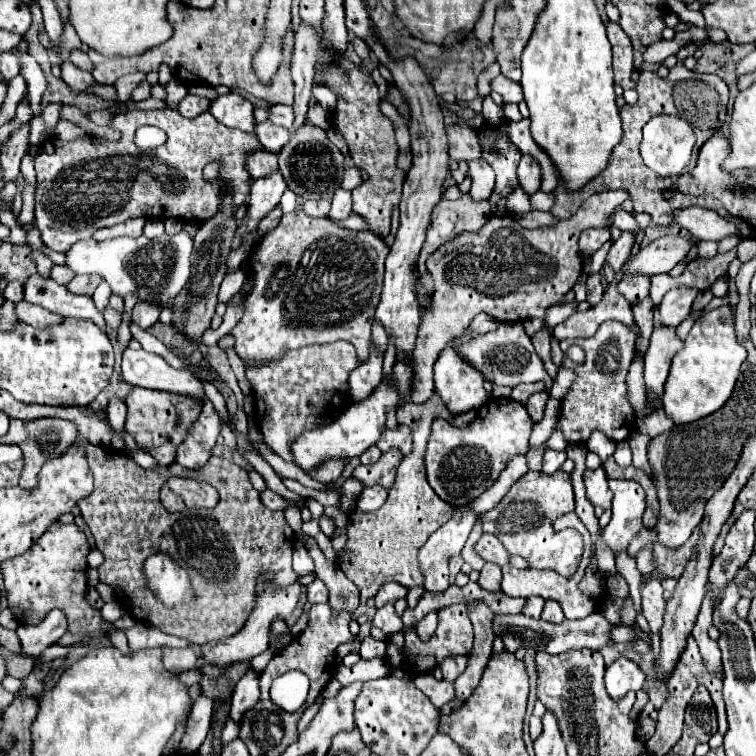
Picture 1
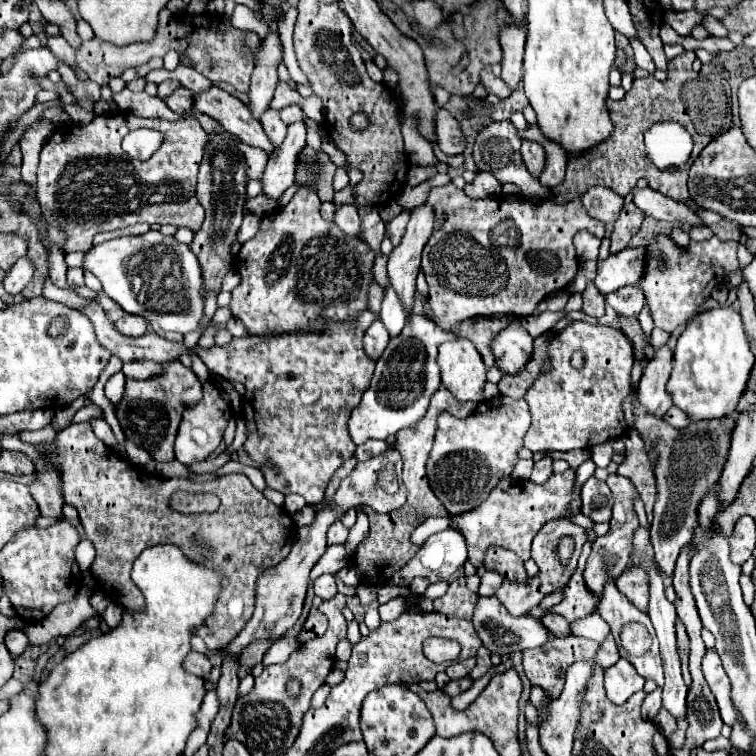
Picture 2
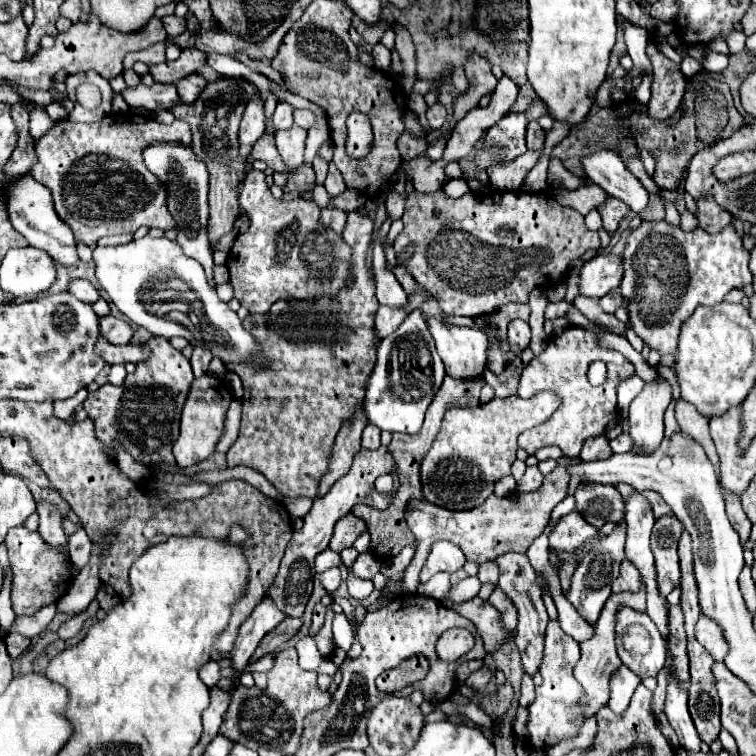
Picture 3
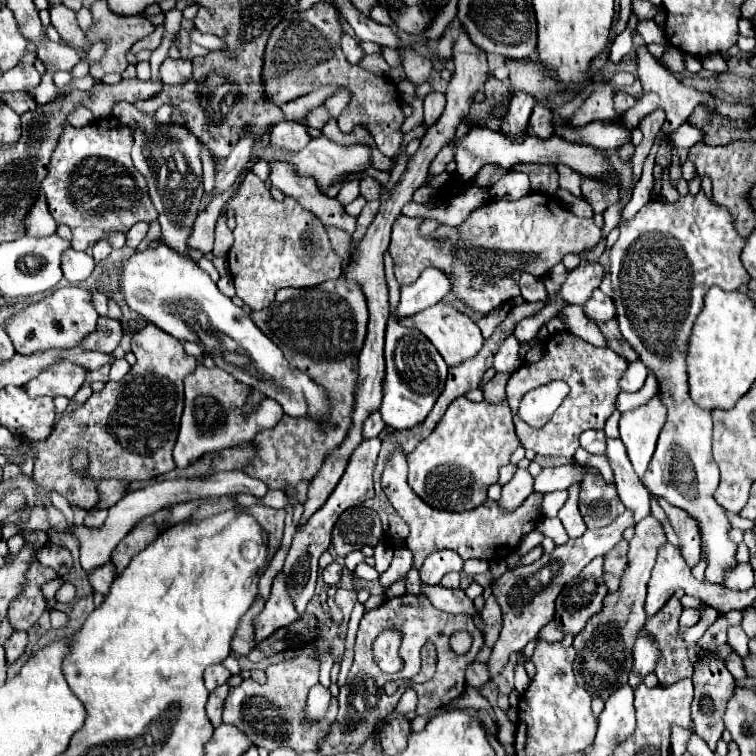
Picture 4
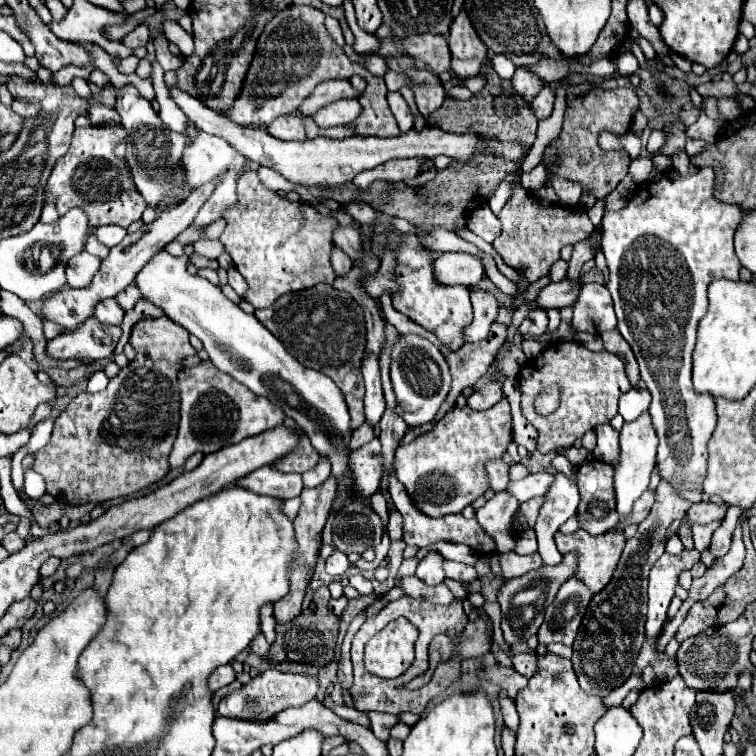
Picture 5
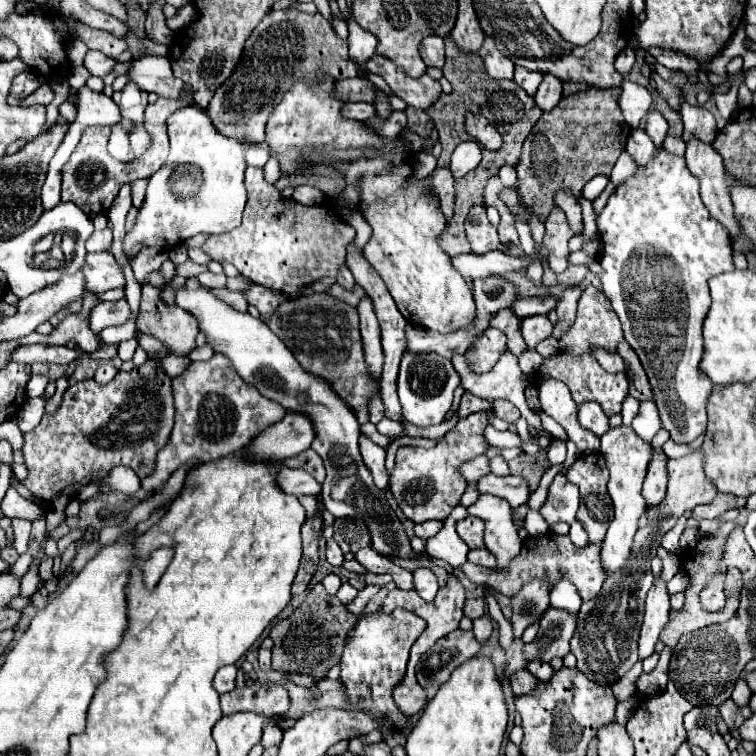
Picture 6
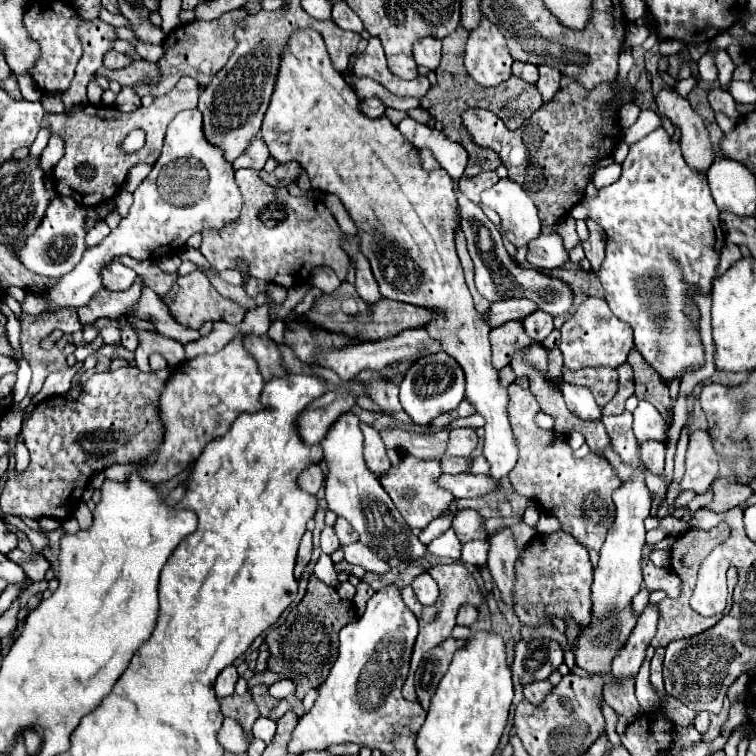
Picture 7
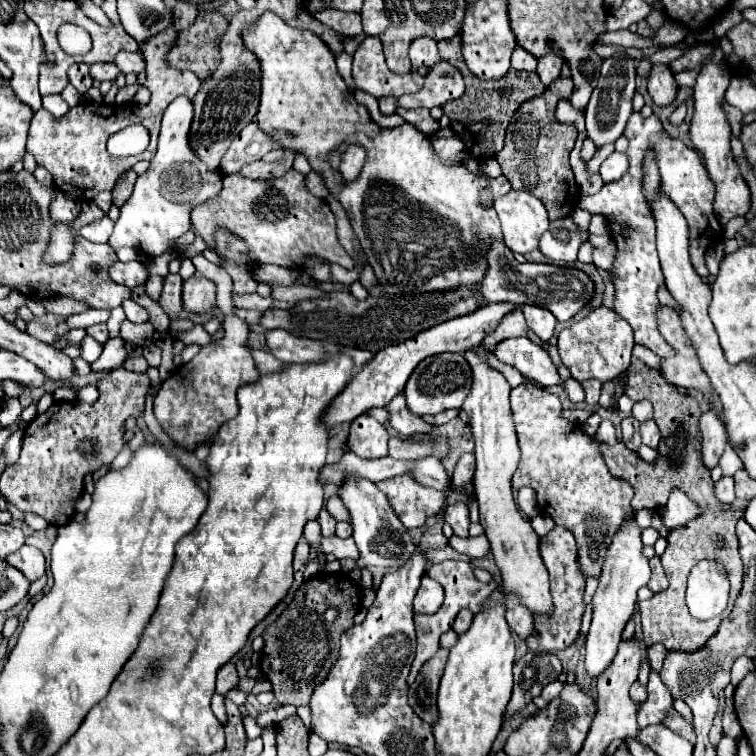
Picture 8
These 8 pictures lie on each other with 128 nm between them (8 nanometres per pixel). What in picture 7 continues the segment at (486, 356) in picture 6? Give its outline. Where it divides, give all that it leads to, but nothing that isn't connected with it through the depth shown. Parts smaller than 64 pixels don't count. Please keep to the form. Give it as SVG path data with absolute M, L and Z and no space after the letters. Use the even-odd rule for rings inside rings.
M508 322L490 330L490 344L492 344L492 366L500 370L510 364L512 354L518 348L532 344L532 340L526 336L522 322Z

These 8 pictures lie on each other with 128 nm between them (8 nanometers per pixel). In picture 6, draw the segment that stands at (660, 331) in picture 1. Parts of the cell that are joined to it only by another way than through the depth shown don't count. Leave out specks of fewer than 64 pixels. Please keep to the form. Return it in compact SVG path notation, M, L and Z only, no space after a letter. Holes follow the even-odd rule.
M630 426L610 428L610 432L606 432L600 438L600 442L602 442L600 452L606 458L606 466L610 470L608 492L614 502L614 520L612 520L606 540L604 540L602 564L608 570L608 574L612 574L612 572L616 572L616 568L620 568L628 560L632 538L638 530L638 518L646 512L644 496L640 492L642 492L642 482L648 472L648 464L652 460L652 446L650 446L650 442L642 440Z

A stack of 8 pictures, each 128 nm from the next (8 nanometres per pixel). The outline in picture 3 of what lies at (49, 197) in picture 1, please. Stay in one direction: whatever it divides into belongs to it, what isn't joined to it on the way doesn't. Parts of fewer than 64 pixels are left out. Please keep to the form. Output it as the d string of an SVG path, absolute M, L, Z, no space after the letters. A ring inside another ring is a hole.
M132 112L132 122L114 114L104 116L104 120L94 124L60 120L38 140L38 160L32 166L30 176L52 192L56 214L72 228L76 242L86 246L92 246L102 236L136 232L140 226L172 230L176 228L176 220L166 208L168 192L160 186L158 178L146 170L142 160L142 150L154 142L192 146L190 124L174 120L166 126L152 116L136 112ZM116 118L120 118L120 126ZM116 152L122 152L118 154L120 158Z

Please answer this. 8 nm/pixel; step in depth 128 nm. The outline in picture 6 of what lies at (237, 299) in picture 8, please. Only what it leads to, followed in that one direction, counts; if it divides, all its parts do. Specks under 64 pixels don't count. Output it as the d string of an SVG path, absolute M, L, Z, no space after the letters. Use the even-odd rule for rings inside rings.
M212 272L198 274L198 276L196 276L196 280L198 280L202 286L208 286L208 288L224 288L224 282L226 282L224 274L216 276L216 274L212 274Z

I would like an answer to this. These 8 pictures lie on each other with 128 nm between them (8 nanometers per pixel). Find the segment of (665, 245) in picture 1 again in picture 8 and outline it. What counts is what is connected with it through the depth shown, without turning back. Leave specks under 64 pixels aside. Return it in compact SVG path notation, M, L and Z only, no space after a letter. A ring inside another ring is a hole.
M494 302L494 304L484 304L478 310L474 310L472 314L460 316L460 318L452 318L444 324L438 324L436 328L428 328L412 338L408 338L402 344L396 346L388 346L384 350L380 350L376 354L376 358L366 364L360 372L356 372L352 376L352 380L348 382L348 386L336 396L336 400L330 402L330 406L324 410L324 426L326 428L334 428L338 424L344 422L352 422L354 418L358 418L360 414L364 414L370 408L376 406L386 406L398 392L404 390L406 380L410 378L412 370L428 356L434 354L442 354L442 352L466 352L470 348L474 348L476 344L480 346L484 336L488 336L490 332L496 330L496 326L500 324L500 320L510 314L512 310L516 310L518 304L512 302Z

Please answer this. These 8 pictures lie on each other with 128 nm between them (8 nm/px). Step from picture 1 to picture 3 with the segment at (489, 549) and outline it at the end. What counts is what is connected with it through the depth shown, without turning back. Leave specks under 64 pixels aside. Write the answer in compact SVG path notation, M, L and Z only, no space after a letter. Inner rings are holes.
M508 552L506 556L498 556L494 560L500 568L500 578L498 578L498 586L510 596L510 600L516 604L518 608L518 636L514 638L518 652L522 656L522 664L526 674L534 676L540 668L542 656L544 656L544 632L546 632L546 624L548 624L548 614L542 602L542 592L536 586L536 570L532 568L530 560L526 554L516 554L516 552Z

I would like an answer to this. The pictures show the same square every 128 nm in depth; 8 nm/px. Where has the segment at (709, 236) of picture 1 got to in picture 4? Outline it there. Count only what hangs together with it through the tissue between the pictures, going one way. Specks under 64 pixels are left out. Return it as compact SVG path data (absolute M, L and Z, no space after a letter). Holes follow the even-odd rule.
M476 128L468 136L464 136L464 140L456 142L454 152L456 152L456 166L458 166L456 174L462 176L462 180L466 182L472 180L484 164L500 164L504 168L512 168L518 162L548 162L548 164L562 162L586 178L596 178L596 180L602 180L622 190L620 174L612 166L608 152L602 152L602 150L596 150L584 144L572 144L568 140L562 140L560 136L550 136L548 140L536 140L534 136L532 138L526 136L522 142L514 142L514 140L506 140L502 132L494 132L488 128Z

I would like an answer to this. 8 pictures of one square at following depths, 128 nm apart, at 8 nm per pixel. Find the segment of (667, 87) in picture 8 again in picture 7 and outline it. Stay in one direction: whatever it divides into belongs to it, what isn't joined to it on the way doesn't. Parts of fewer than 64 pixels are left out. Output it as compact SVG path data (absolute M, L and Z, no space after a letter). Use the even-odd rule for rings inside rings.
M662 90L656 96L658 112L668 116L674 126L680 128L682 156L690 168L706 174L716 160L716 152L710 144L704 120L690 108L686 98L680 98L674 90Z

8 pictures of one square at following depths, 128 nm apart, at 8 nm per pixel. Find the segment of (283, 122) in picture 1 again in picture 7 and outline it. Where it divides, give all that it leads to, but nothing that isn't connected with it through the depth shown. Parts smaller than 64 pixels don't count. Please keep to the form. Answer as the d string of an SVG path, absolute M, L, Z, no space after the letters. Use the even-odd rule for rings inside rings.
M370 98L370 100L362 100L360 102L360 112L364 112L366 116L370 116L370 118L380 118L380 116L384 116L384 104L380 104L380 100L376 100L376 98Z

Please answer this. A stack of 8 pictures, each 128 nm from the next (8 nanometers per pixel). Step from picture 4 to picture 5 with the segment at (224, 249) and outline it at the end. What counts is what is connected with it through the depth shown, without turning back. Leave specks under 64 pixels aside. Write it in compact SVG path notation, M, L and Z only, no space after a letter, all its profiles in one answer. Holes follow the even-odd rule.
M202 238L198 242L194 242L194 250L206 258L218 258L224 252L224 246L218 238Z

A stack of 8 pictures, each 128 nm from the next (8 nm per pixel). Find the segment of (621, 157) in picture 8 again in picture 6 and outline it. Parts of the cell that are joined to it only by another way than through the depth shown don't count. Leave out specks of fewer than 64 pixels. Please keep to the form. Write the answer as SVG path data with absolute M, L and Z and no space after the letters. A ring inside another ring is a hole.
M596 176L596 178L592 178L584 188L582 188L582 198L586 198L586 200L596 200L598 196L600 196L600 192L606 188L606 184L608 184L608 180L604 180L604 176Z

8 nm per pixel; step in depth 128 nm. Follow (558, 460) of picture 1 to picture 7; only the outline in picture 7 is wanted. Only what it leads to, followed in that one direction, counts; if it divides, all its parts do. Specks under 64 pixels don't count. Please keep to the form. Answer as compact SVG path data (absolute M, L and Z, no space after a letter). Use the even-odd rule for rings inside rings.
M447 514L444 517L438 517L432 520L418 536L420 542L424 545L428 545L434 538L441 536L451 527L453 517L454 514ZM498 528L490 538L488 550L488 570L500 588L502 600L512 606L512 588L514 588L514 562L518 560L518 548L512 538L510 528Z

